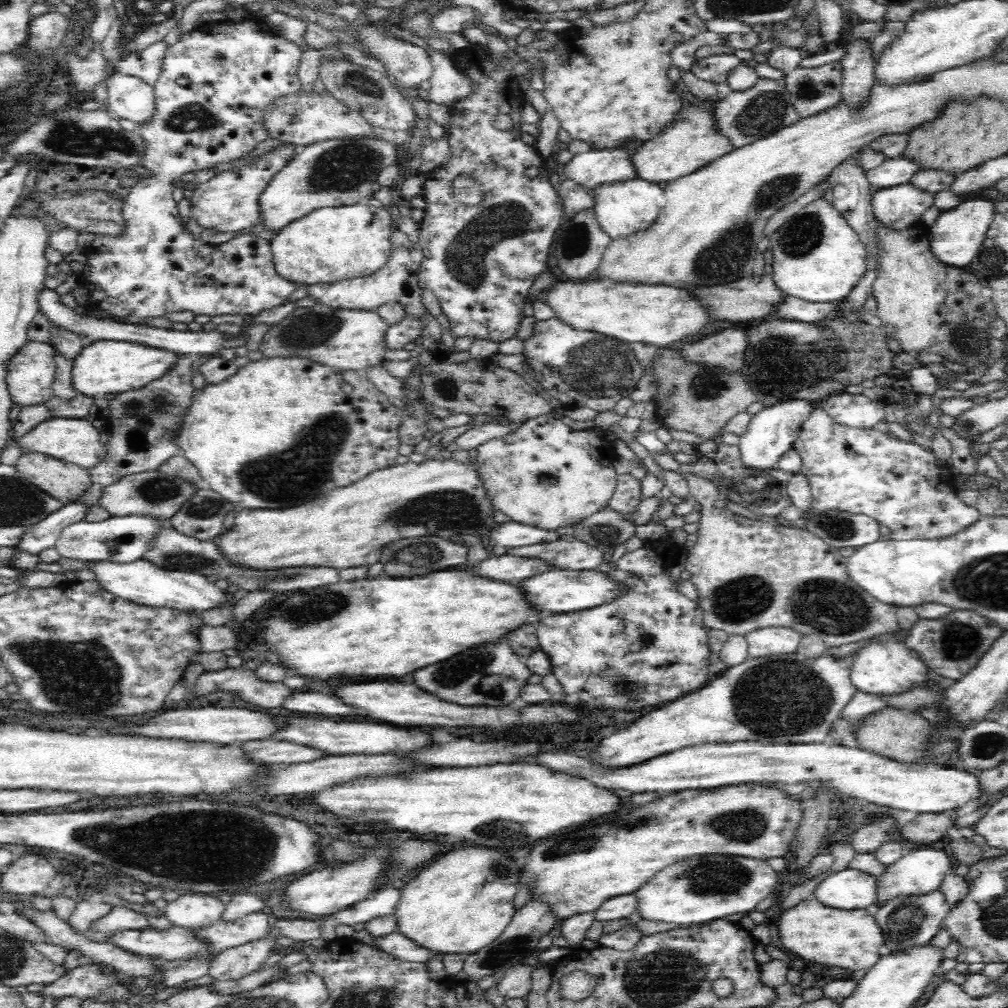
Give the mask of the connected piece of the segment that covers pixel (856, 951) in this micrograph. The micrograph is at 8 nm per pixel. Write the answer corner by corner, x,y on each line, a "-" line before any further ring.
814,896
782,911
778,919
782,946
807,964
838,966
849,970
868,971
884,950
885,938
875,915
867,909
838,910
824,906

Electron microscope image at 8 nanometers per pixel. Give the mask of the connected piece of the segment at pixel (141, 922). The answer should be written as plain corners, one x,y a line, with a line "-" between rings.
118,906
108,916
92,922
88,933
90,938
104,941
108,935
119,930
144,930
148,927
148,915
146,913

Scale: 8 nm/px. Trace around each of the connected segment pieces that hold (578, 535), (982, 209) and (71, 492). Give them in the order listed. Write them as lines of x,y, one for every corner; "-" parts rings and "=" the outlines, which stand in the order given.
608,506
573,525
574,538
608,552
635,536
636,527
=
976,196
964,199
952,210
942,211
928,230
930,247
934,255
944,264
968,269
974,258
977,258
978,251
982,249
982,244
997,214
994,204
994,200
990,198
=
22,454
15,470
20,481
36,486
62,505
78,502
92,486
89,469
44,454

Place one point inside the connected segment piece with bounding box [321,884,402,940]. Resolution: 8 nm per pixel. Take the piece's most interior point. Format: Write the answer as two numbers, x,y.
383,902

